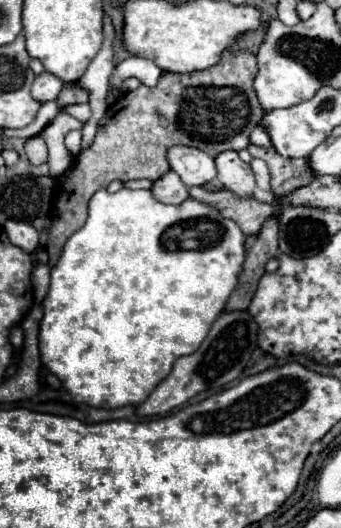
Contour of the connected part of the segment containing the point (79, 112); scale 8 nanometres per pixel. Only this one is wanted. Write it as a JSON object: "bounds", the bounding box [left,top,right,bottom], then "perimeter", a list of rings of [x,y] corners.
{"bounds":[60,104,92,122],"perimeter":[[[66,104],[60,108],[60,112],[66,112],[70,116],[74,116],[80,122],[86,122],[92,116],[92,110],[88,104]]]}

